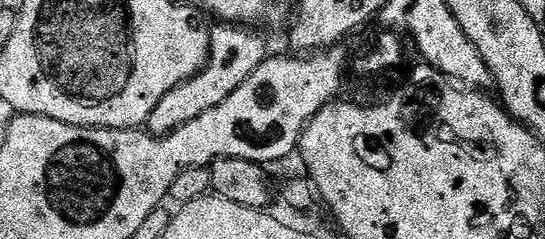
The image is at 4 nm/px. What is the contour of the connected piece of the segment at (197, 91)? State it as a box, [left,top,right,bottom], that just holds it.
[146,23,270,136]

